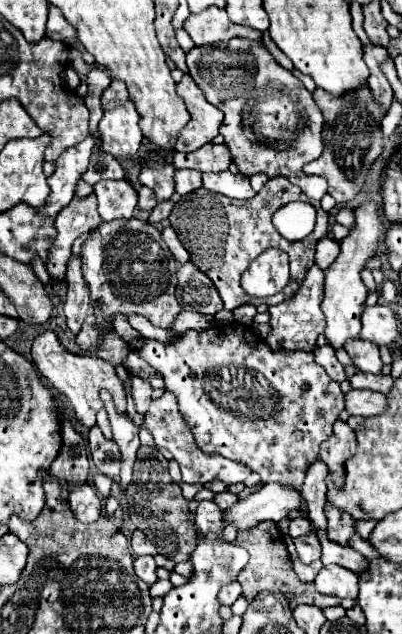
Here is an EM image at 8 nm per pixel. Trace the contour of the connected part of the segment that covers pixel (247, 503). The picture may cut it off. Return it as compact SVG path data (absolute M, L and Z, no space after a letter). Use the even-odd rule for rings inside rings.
M267 483L259 491L251 493L243 503L235 503L225 511L225 519L235 523L237 529L249 529L261 521L281 521L305 499L299 489Z

